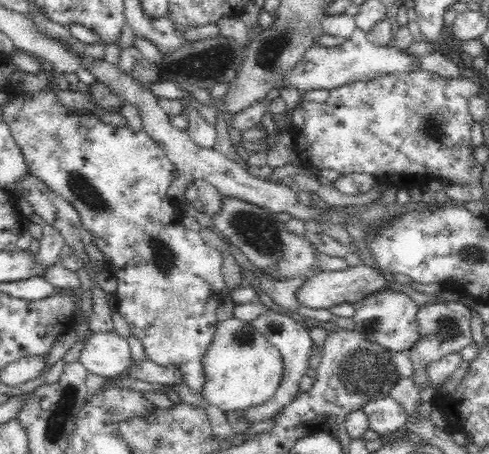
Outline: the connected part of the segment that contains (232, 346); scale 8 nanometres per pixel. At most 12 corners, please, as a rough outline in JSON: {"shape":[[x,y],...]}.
{"shape":[[219,321],[199,393],[224,414],[278,389],[278,349],[250,322]]}

